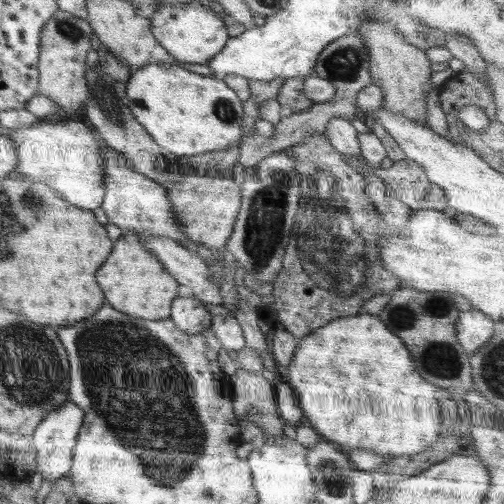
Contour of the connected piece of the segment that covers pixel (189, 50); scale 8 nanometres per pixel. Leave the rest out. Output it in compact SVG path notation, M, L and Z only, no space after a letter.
M197 2L163 5L156 8L151 20L151 32L158 44L175 60L190 64L207 64L222 51L230 36L224 22L213 12Z

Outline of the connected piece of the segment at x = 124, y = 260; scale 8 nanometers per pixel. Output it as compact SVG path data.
M122 235L114 242L112 254L96 272L106 302L120 312L148 320L170 318L171 304L183 292L182 286L136 236Z

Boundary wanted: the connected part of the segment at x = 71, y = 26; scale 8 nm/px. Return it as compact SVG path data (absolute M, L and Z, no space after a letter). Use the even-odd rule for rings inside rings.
M60 9L41 30L38 94L44 94L56 102L59 112L64 116L78 113L82 102L88 100L86 60L91 51L91 36L92 29L86 20Z

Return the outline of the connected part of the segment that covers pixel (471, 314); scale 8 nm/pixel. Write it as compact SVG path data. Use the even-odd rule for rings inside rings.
M474 308L466 312L460 311L455 324L460 346L469 355L478 352L480 346L484 346L492 338L494 324L495 322L488 315Z

